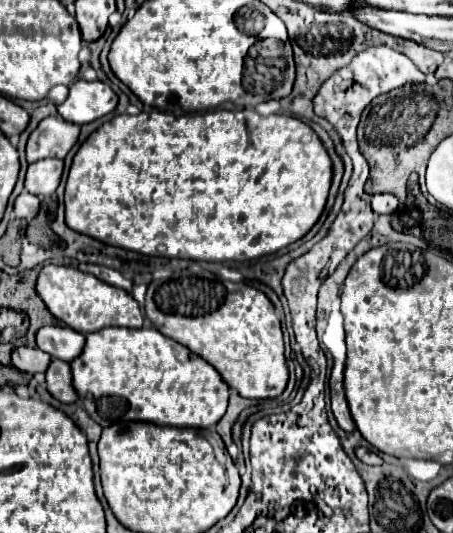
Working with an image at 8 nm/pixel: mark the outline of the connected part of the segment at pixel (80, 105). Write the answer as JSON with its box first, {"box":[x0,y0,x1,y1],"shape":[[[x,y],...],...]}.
{"box":[58,82,118,124],"shape":[[[74,82],[66,102],[58,106],[58,114],[74,124],[88,124],[96,118],[110,114],[118,104],[116,94],[102,82]]]}

